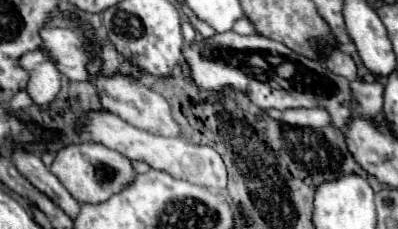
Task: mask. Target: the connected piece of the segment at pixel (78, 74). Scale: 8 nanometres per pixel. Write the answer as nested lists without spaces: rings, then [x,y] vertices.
[[[42,28],[40,50],[54,62],[54,66],[70,80],[90,82],[92,76],[86,72],[86,48],[82,36],[72,28]]]

